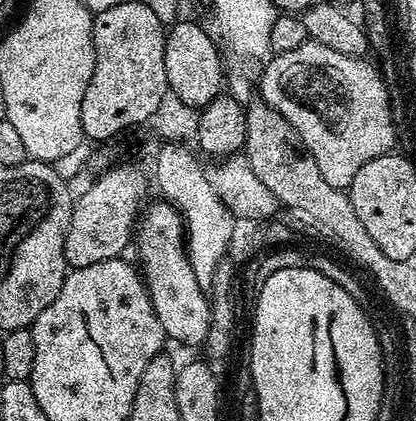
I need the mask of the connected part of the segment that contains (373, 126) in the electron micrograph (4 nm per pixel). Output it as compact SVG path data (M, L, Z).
M309 40L294 48L294 52L273 56L258 83L259 97L290 120L301 144L318 164L318 172L326 176L326 184L334 184L334 188L342 191L347 191L354 176L358 176L358 168L370 164L370 160L378 160L378 156L393 153L398 146L396 122L392 119L384 75L372 62L364 61L368 60L334 52L334 48L326 48L326 44Z

